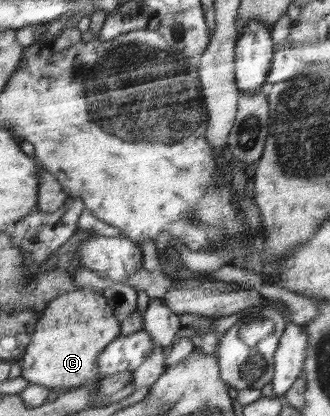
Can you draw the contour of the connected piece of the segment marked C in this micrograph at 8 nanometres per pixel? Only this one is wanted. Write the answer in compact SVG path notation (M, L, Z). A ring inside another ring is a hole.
M79 288L59 295L43 311L35 324L29 345L19 360L23 379L45 387L65 387L67 392L77 390L99 380L97 357L101 351L120 335L120 322L114 308L102 292Z

